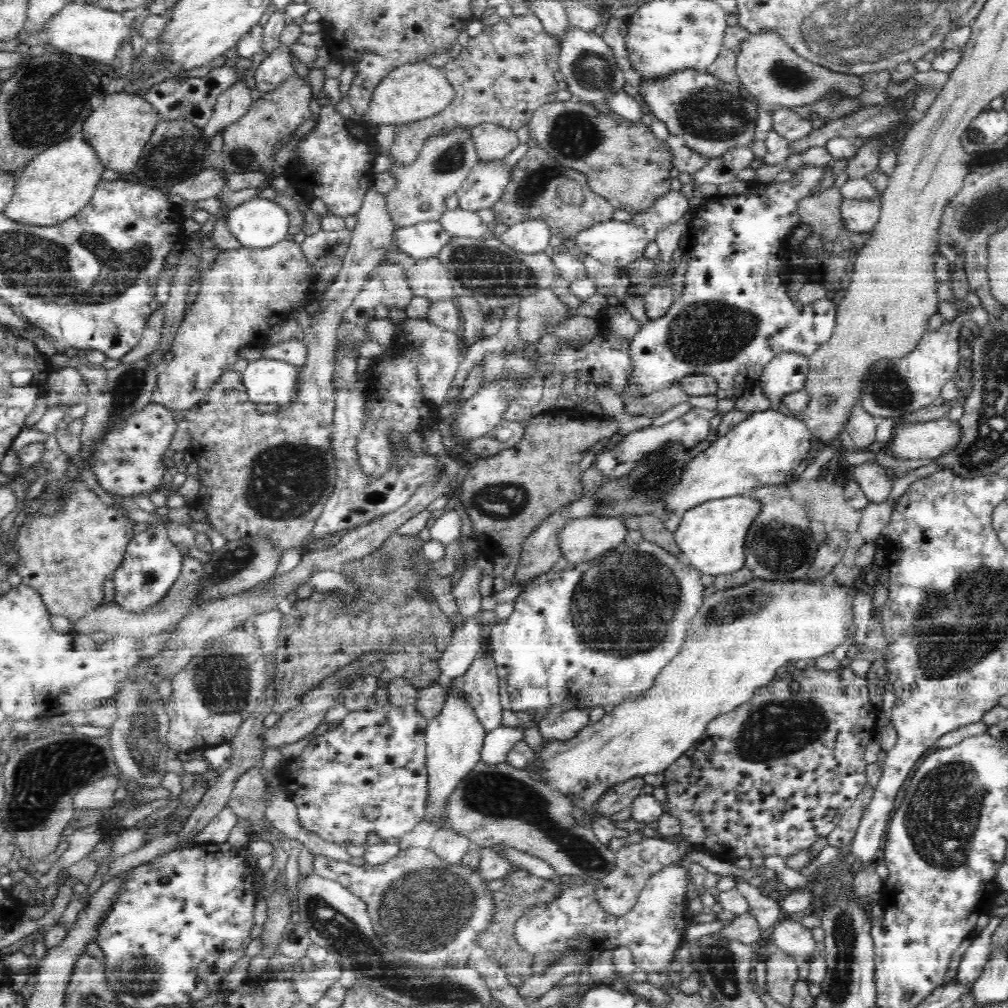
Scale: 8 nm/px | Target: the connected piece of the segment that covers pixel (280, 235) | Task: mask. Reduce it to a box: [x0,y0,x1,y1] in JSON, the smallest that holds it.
[227,197,289,248]

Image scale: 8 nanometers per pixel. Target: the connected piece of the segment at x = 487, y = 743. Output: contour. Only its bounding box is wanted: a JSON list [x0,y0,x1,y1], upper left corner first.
[482,728,524,765]

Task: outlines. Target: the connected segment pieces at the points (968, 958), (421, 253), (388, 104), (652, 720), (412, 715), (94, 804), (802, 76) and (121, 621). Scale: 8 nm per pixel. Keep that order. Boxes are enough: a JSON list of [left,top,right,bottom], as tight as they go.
[[957,916,1000,987],[394,221,452,261],[366,62,454,126],[548,578,854,847],[278,701,428,844],[74,776,118,816],[736,28,866,107],[71,554,203,639]]

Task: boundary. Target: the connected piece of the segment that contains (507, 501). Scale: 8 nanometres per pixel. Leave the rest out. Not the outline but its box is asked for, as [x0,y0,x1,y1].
[457,407,619,584]

